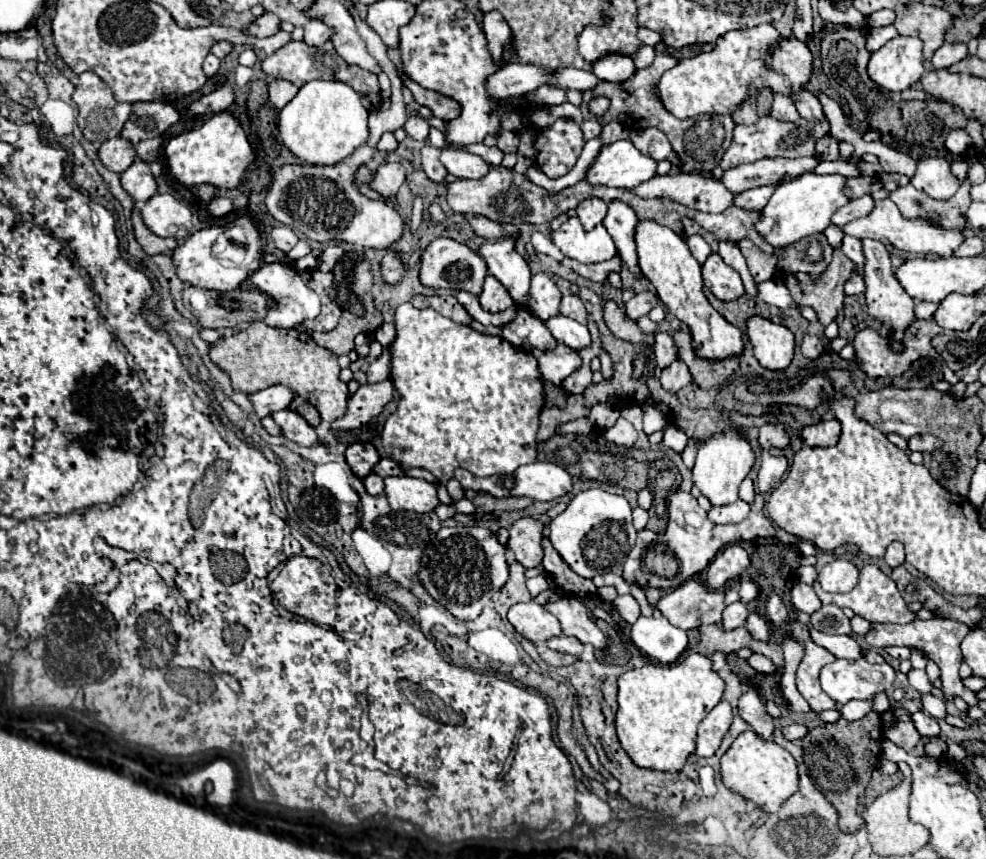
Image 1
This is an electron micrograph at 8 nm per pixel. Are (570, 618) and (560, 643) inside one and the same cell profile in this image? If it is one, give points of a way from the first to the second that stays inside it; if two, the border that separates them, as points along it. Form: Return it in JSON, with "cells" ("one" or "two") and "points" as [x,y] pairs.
{"cells":"two","points":[[562,633],[565,636],[577,638],[577,640],[579,640],[579,642],[581,642],[581,644],[584,645]]}

